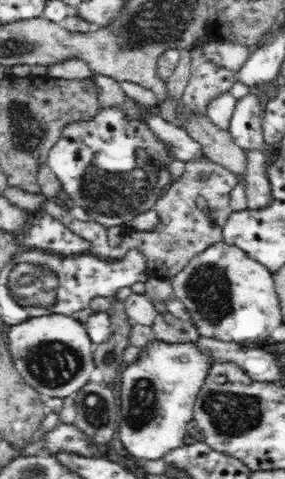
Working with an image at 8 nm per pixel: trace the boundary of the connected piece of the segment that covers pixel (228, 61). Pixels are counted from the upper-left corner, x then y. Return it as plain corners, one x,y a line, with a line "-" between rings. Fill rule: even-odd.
215,39
202,48
202,53
206,61
214,63
220,67
224,67
235,74
241,68
252,54
254,48
239,43
239,41
218,42

